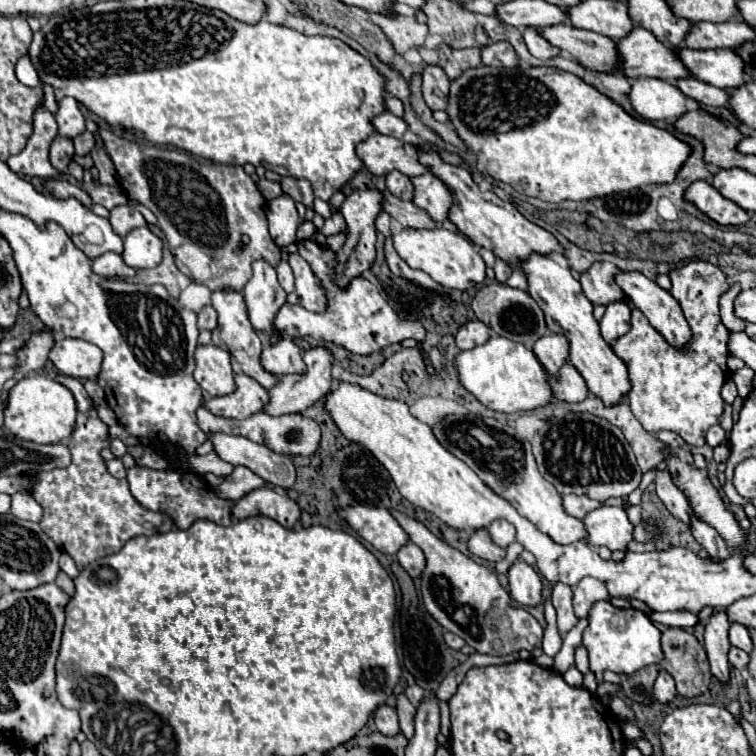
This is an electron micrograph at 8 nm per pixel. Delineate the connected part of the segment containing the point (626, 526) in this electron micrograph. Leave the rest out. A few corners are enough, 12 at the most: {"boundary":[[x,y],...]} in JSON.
{"boundary":[[602,506],[584,518],[590,546],[628,552],[634,524]]}

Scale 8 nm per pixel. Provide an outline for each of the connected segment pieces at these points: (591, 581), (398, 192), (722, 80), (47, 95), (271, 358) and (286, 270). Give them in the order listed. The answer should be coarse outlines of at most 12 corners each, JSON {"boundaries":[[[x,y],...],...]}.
{"boundaries":[[[582,578],[574,586],[574,614],[588,616],[592,604],[612,600],[604,582]],[[402,172],[386,176],[386,188],[400,200],[412,200],[412,180]],[[678,50],[694,78],[718,88],[746,84],[734,50]],[[42,83],[44,104],[53,115],[57,110],[57,102],[53,88]],[[286,336],[264,346],[262,366],[276,374],[306,370],[302,350]],[[288,262],[276,267],[280,286],[287,293],[295,288],[295,279]]]}

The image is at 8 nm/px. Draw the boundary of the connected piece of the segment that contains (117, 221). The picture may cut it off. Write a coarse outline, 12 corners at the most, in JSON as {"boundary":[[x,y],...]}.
{"boundary":[[126,204],[110,210],[108,220],[118,236],[146,224],[138,210]]}

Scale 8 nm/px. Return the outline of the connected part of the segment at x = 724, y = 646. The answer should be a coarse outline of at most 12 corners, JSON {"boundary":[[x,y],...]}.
{"boundary":[[714,610],[706,622],[704,648],[712,674],[726,682],[730,664],[728,614]]}

